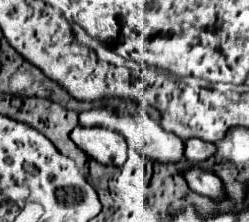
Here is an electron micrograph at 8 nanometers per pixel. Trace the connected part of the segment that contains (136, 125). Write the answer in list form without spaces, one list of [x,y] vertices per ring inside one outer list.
[[[96,108],[96,110],[88,110],[80,114],[80,124],[82,126],[102,126],[108,130],[118,132],[120,136],[124,136],[124,140],[128,142],[128,146],[132,146],[142,158],[146,160],[154,160],[158,164],[176,164],[184,158],[184,142],[178,140],[178,136],[166,132],[160,128],[160,124],[156,120],[152,120],[144,108],[136,110],[132,116],[120,116],[116,112],[110,112],[106,108]]]

